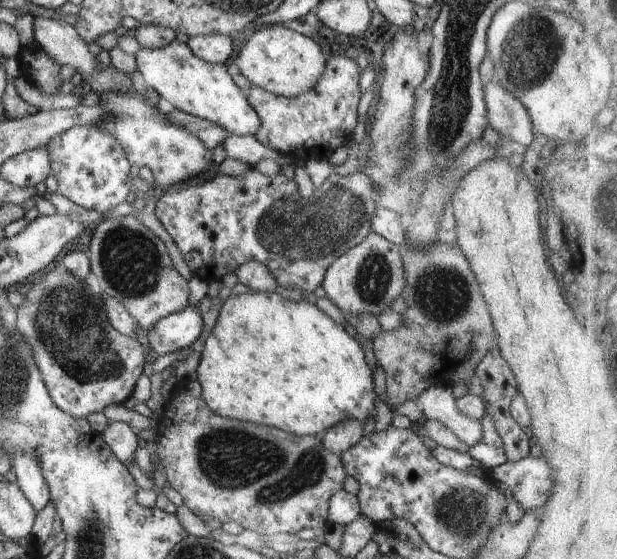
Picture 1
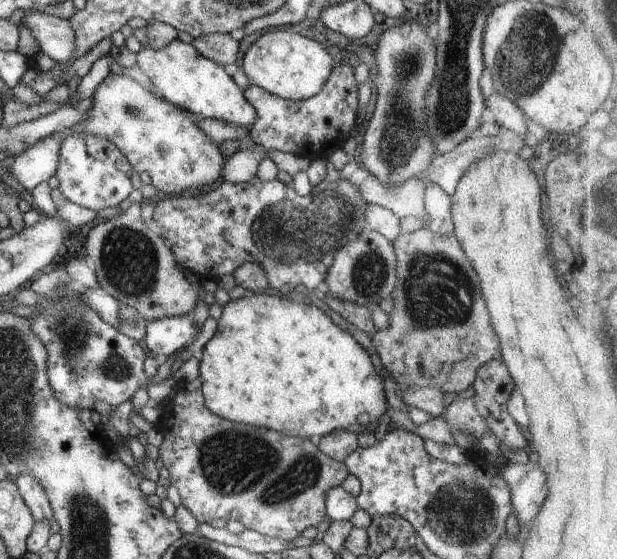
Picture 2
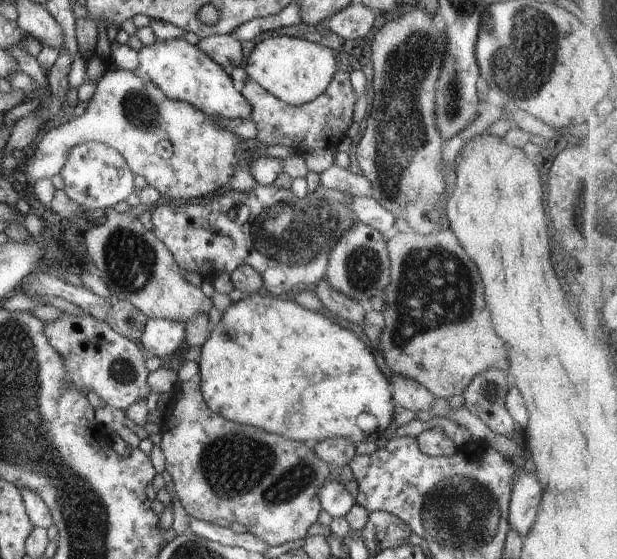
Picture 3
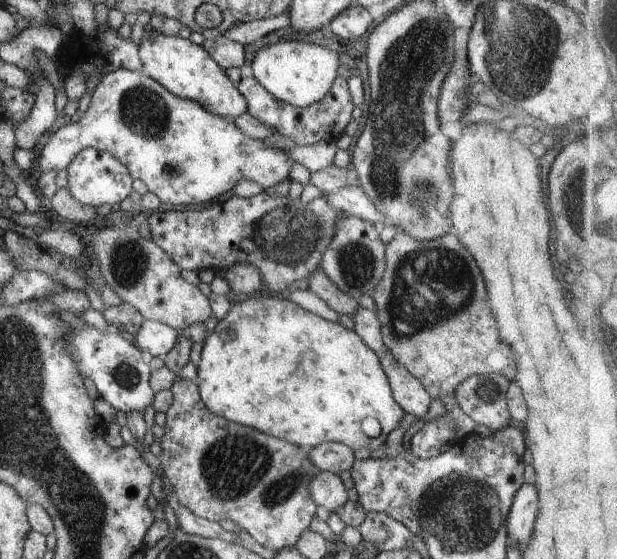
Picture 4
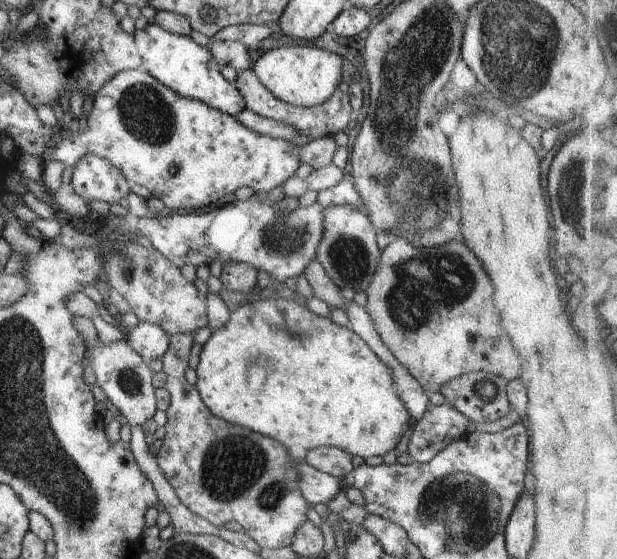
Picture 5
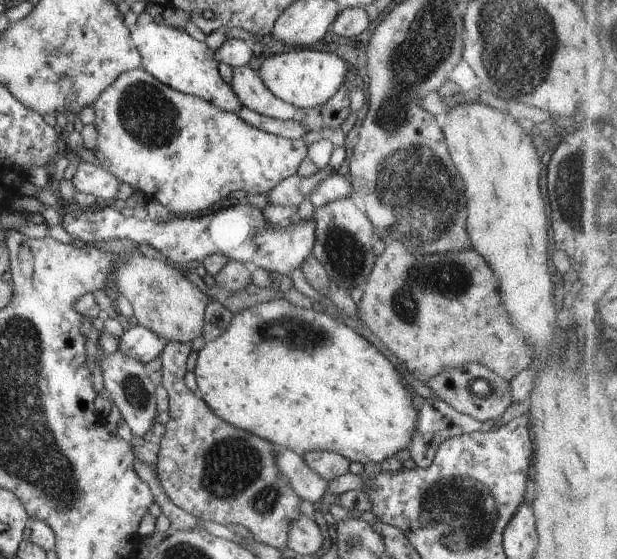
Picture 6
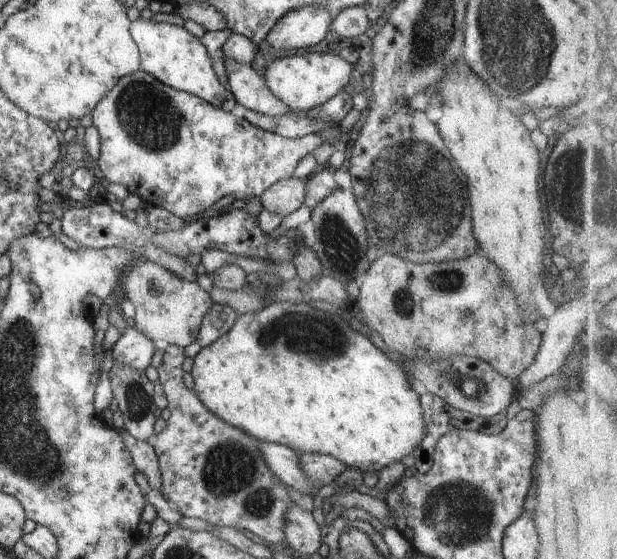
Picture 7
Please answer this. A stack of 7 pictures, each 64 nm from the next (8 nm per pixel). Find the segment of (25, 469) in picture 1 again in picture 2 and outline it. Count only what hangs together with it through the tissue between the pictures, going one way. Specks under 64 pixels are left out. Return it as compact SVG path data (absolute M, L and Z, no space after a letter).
M22 472L15 480L16 486L20 496L24 499L28 510L32 512L34 522L40 522L40 520L48 520L50 522L53 518L53 510L48 502L48 497L44 488L40 486L40 482L28 474L28 472Z

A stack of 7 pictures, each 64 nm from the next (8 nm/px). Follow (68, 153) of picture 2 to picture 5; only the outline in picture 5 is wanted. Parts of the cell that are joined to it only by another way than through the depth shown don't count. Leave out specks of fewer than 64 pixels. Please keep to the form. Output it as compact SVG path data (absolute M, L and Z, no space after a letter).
M88 153L73 167L72 188L86 203L104 200L112 205L130 194L133 184L112 162L100 156Z

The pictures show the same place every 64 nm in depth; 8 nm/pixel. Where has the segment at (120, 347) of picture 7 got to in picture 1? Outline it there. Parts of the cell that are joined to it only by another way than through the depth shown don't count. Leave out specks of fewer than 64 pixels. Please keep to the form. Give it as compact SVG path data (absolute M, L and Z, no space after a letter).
M192 307L171 314L154 324L148 332L150 348L159 356L188 349L204 330L202 313Z

